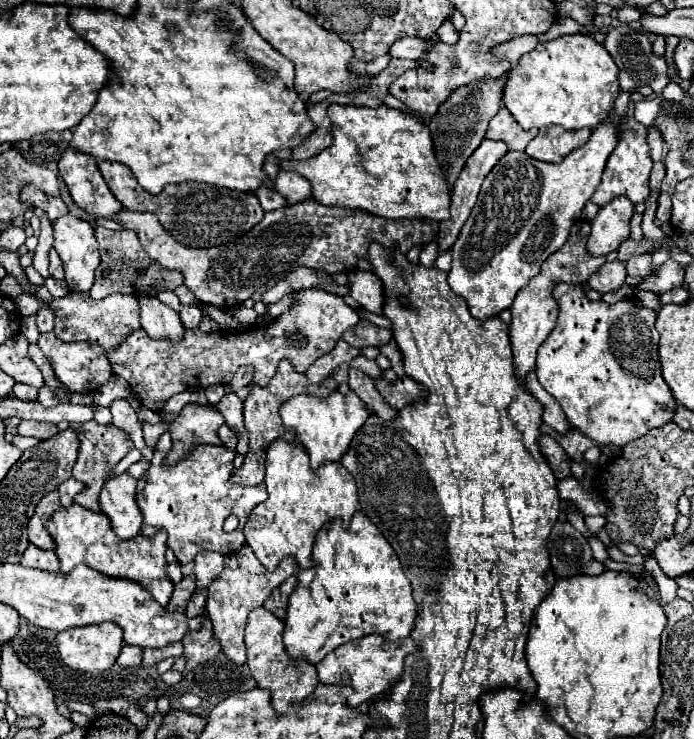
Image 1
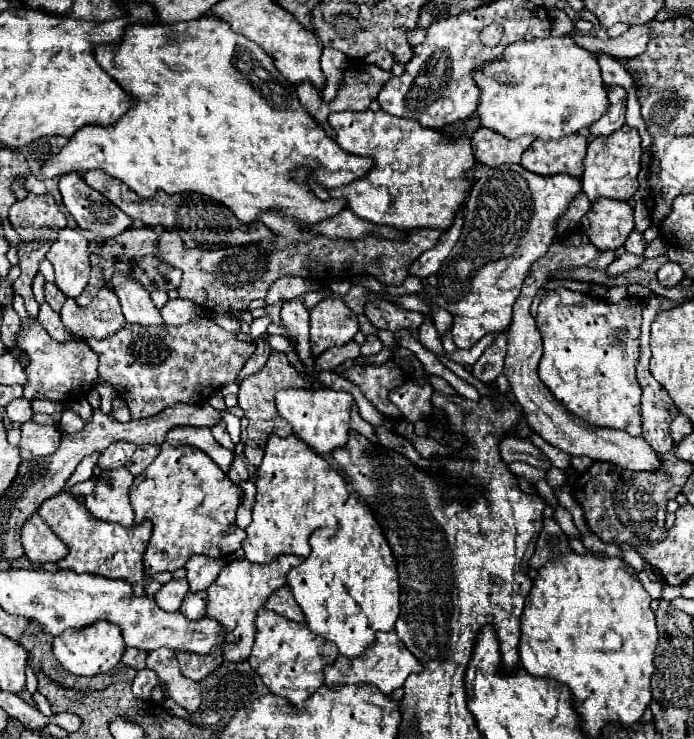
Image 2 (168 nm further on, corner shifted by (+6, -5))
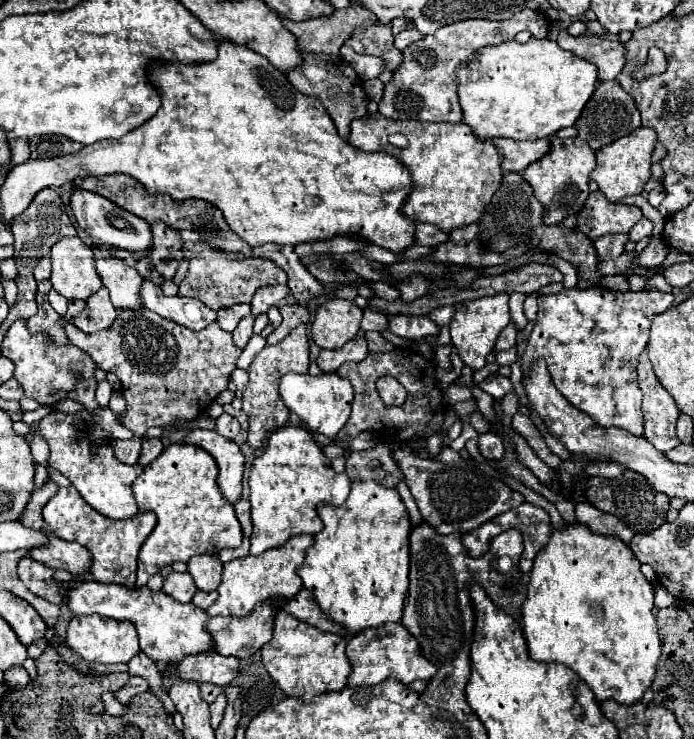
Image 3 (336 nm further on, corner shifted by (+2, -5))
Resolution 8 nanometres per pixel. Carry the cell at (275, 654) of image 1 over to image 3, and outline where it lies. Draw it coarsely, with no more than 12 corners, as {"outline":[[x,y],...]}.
{"outline":[[280,611],[262,663],[288,697],[342,691],[346,639]]}

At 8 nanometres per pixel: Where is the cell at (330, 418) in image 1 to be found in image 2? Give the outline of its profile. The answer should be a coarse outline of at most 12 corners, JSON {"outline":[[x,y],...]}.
{"outline":[[286,389],[276,409],[318,455],[346,445],[350,393]]}

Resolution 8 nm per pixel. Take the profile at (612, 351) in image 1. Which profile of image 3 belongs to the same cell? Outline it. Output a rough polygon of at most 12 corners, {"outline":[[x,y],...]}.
{"outline":[[672,293],[538,299],[522,363],[596,425],[642,435],[636,365]]}

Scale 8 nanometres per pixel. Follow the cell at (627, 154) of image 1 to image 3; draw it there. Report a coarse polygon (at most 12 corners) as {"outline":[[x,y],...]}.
{"outline":[[638,127],[596,153],[608,201],[638,195],[650,179],[656,131]]}

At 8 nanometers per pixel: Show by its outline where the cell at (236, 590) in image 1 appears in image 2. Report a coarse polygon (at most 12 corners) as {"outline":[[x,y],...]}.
{"outline":[[303,557],[224,565],[206,589],[206,617],[234,643],[226,661],[248,659],[256,611]]}

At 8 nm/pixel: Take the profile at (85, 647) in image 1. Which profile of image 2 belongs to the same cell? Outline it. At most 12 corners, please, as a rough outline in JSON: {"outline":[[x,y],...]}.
{"outline":[[96,621],[54,637],[74,675],[108,673],[124,655],[120,629]]}

